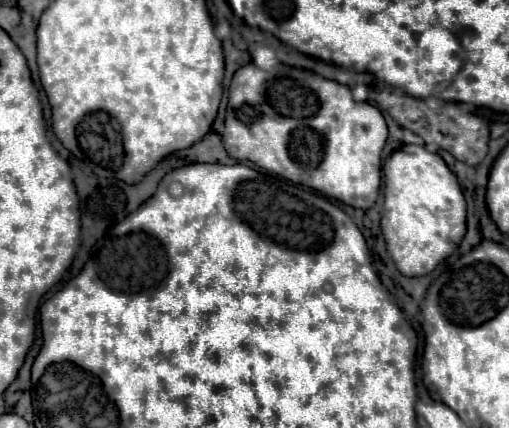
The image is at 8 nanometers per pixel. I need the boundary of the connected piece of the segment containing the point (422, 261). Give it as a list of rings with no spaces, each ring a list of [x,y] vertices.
[[[418,146],[418,154],[396,150],[392,156],[384,162],[384,212],[382,212],[382,234],[386,240],[386,248],[396,264],[396,268],[404,276],[424,276],[430,274],[438,262],[448,258],[460,244],[460,240],[466,234],[466,200],[460,190],[460,184],[452,170],[446,166],[446,162],[434,154],[428,152],[424,146]]]

